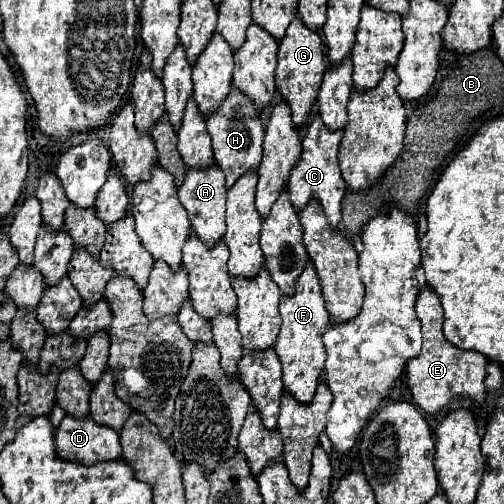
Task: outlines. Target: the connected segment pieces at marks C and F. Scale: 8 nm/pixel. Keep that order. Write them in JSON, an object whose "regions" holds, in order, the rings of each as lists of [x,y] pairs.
{"regions":[[[[316,113],[306,127],[300,159],[294,165],[294,169],[290,171],[290,179],[288,179],[288,195],[290,195],[290,201],[296,205],[296,209],[304,207],[310,199],[318,199],[326,217],[328,217],[330,227],[340,225],[340,219],[342,219],[340,201],[342,201],[344,189],[346,189],[346,183],[344,183],[344,179],[340,175],[340,167],[338,167],[340,139],[342,139],[342,133],[326,129],[320,119],[320,113]]],[[[308,261],[300,277],[296,279],[294,295],[286,295],[280,299],[280,315],[282,315],[282,327],[280,327],[274,349],[282,361],[284,389],[290,391],[298,401],[308,403],[312,401],[318,379],[322,375],[322,367],[326,359],[322,333],[326,331],[330,321],[330,315],[326,311],[326,303],[322,297],[322,287],[312,261]]]]}

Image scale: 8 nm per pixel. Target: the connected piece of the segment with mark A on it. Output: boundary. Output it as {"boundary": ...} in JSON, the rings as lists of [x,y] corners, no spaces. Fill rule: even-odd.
{"boundary":[[[216,163],[208,167],[188,167],[186,177],[182,185],[178,187],[178,199],[188,211],[188,219],[192,223],[194,233],[208,245],[218,243],[224,233],[226,233],[226,223],[224,223],[224,205],[226,205],[226,181],[224,173]]]}

